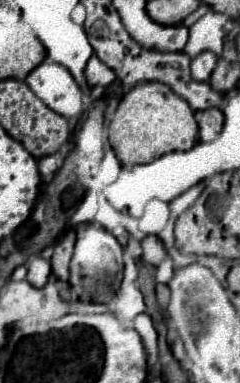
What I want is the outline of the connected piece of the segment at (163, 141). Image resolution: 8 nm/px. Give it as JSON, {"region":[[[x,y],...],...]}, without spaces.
{"region":[[[143,82],[129,90],[111,122],[115,124],[109,124],[109,142],[125,166],[149,164],[167,152],[189,150],[197,144],[199,126],[191,106],[161,82]]]}

